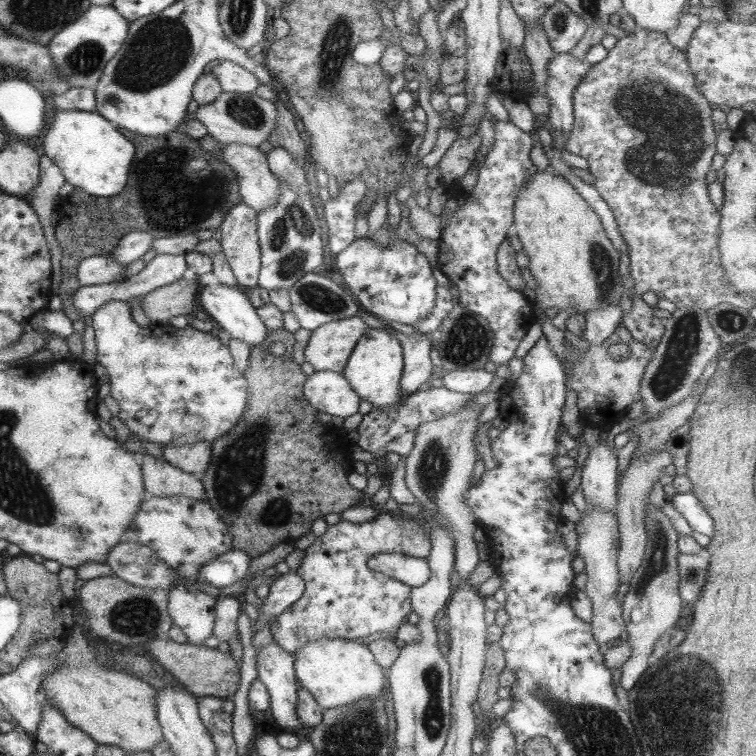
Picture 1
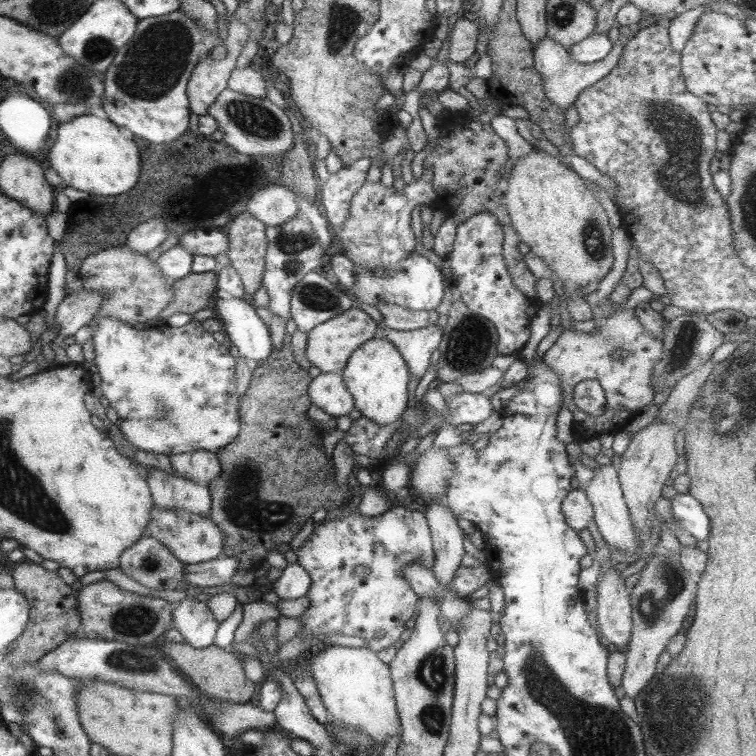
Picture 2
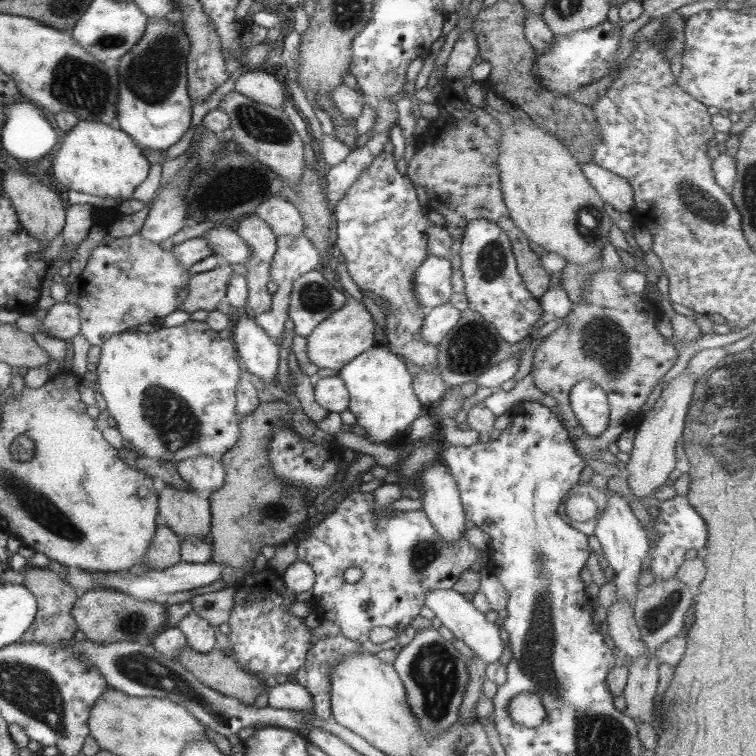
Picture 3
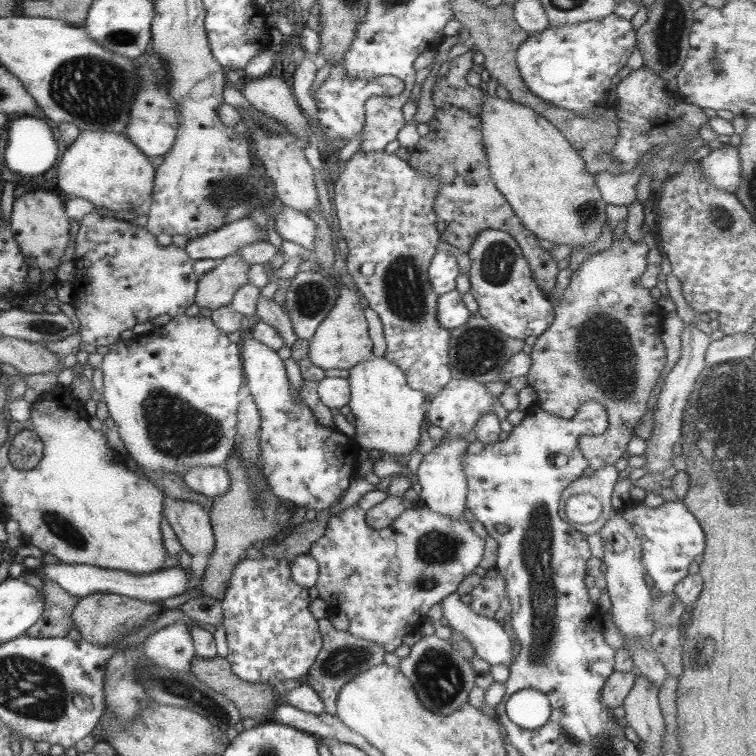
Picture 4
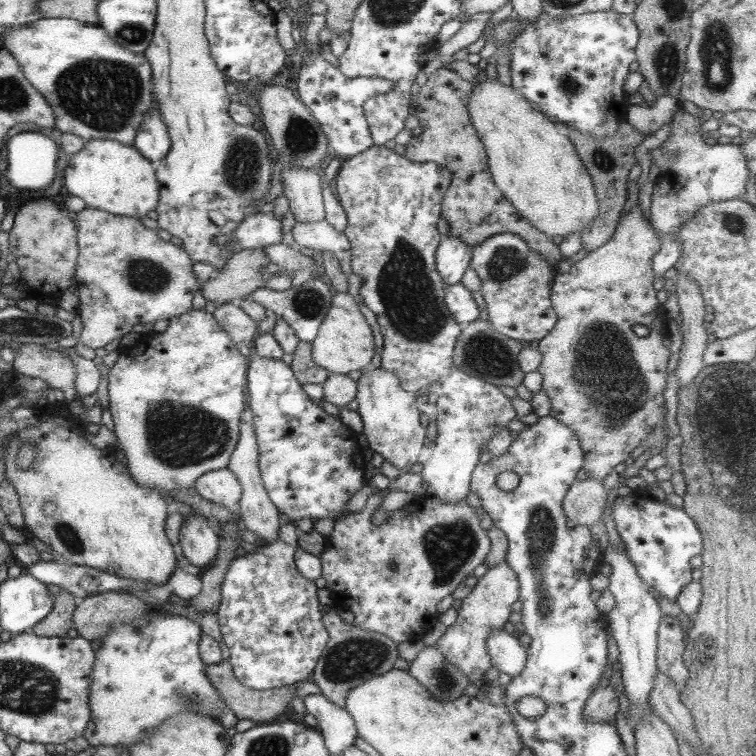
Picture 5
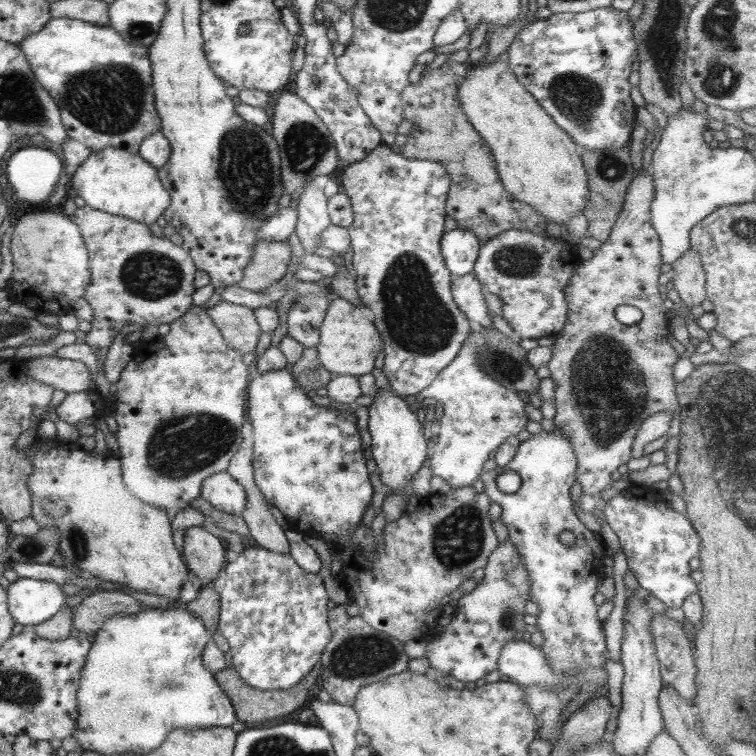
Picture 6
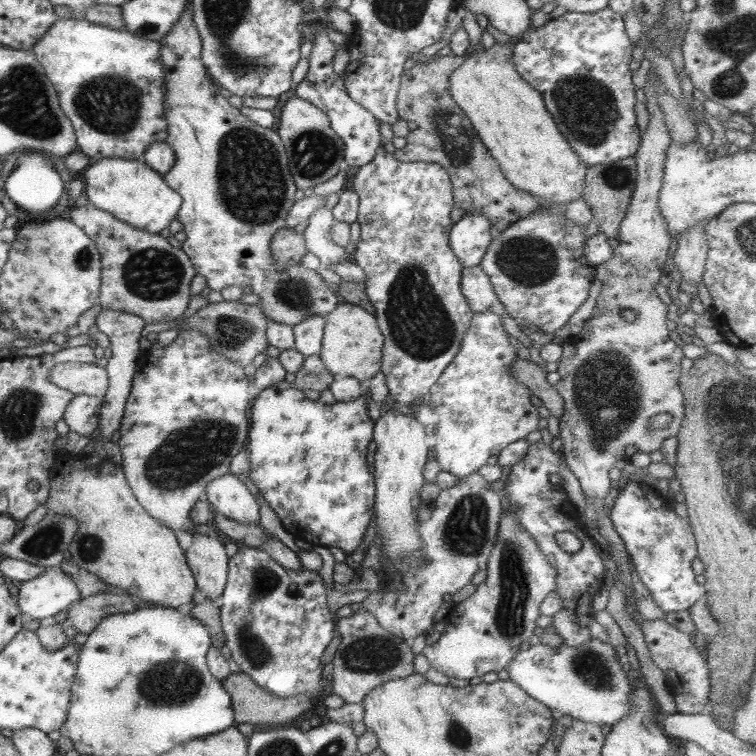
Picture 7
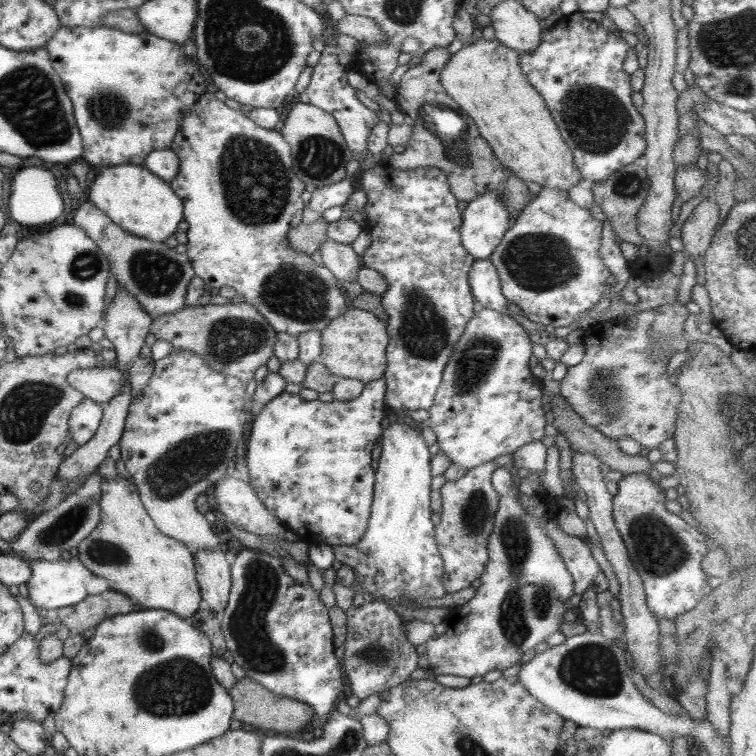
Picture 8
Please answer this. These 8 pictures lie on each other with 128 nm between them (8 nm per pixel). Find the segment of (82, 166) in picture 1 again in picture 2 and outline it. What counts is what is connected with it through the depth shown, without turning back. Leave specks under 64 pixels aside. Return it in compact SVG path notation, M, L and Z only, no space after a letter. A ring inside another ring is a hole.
M87 114L57 125L55 144L47 162L67 187L89 195L115 196L127 192L139 174L139 151L132 139L110 120Z

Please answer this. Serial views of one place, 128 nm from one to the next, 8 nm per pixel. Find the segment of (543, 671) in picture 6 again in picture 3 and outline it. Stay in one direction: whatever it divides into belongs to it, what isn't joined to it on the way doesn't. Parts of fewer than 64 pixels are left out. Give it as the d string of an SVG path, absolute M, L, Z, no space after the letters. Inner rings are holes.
M434 588L424 592L424 606L427 606L434 617L451 631L456 640L464 642L475 655L480 656L486 663L497 661L501 656L502 641L499 639L499 629L493 622L487 622L484 614L479 612L472 601L467 601L461 593L448 588Z

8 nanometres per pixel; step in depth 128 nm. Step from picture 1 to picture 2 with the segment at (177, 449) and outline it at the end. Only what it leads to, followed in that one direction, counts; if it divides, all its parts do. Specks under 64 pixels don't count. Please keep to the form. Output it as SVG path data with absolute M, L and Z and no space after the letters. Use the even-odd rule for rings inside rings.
M206 450L169 455L168 459L175 475L196 483L207 484L220 471L216 453Z

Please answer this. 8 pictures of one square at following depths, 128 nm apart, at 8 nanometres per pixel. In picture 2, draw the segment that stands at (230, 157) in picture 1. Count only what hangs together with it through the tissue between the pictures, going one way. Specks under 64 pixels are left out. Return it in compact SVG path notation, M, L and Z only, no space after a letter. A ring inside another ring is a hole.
M267 183L247 199L245 212L266 227L280 225L297 216L298 208L293 191L277 183Z

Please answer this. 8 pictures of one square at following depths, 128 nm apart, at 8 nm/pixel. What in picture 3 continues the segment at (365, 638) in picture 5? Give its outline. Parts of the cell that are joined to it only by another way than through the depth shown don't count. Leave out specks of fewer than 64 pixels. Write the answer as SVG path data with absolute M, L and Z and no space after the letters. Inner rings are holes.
M341 634L319 639L305 653L305 662L291 677L291 680L305 688L312 700L314 716L321 720L331 718L329 706L328 672L344 655L353 651L364 651L360 644Z

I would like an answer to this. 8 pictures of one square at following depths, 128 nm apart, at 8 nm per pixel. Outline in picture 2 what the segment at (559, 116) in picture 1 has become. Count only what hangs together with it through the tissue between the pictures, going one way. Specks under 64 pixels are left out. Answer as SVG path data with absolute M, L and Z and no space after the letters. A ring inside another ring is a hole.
M619 35L619 39L613 43L605 58L591 64L581 64L570 57L566 48L544 36L540 42L533 45L532 49L535 71L543 79L544 95L564 113L571 104L574 104L574 100L584 88L599 82L603 76L608 74L608 70L611 70L614 62L617 62L617 57L621 54L624 40L625 37Z

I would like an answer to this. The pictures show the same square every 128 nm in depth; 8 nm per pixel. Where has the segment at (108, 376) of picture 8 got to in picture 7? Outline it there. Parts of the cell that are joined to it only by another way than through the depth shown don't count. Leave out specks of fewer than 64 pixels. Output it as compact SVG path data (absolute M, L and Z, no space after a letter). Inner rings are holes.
M55 363L48 372L48 378L51 384L77 395L104 397L107 388L106 369L95 363Z

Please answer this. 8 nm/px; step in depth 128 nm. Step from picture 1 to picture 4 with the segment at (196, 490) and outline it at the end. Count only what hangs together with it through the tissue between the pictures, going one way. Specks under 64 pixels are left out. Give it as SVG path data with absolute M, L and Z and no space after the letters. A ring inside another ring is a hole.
M175 499L171 505L162 510L162 516L173 529L182 551L191 556L196 554L209 555L213 551L215 540L213 540L210 518L199 504Z

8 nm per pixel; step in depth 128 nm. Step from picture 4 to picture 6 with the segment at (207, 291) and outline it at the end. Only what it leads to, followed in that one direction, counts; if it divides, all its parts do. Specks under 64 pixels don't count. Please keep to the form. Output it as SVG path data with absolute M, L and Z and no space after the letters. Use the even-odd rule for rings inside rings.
M258 240L252 244L252 253L247 266L243 270L243 280L235 282L235 286L244 290L259 290L278 282L285 274L291 262L291 251L287 240Z

